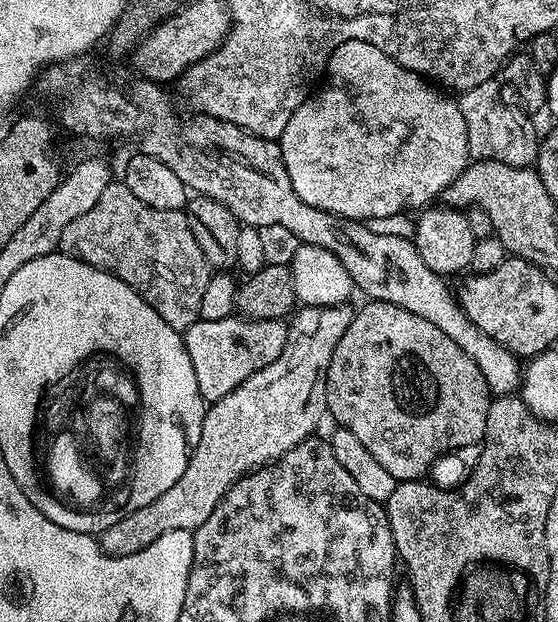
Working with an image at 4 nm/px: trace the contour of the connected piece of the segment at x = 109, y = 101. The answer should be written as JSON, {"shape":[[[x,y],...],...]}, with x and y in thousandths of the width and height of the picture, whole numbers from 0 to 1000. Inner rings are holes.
{"shape":[[[120,106],[111,113],[84,113],[68,124],[66,141],[72,141],[81,153],[91,161],[100,161],[106,169],[100,170],[99,180],[106,185],[108,207],[122,206],[127,212],[136,212],[142,219],[172,219],[181,225],[206,225],[215,219],[220,225],[244,225],[249,230],[247,243],[260,251],[272,251],[281,254],[281,260],[296,260],[296,267],[303,267],[303,273],[310,273],[310,280],[317,280],[317,286],[324,286],[328,297],[339,304],[344,310],[373,315],[382,318],[389,325],[396,325],[403,333],[418,342],[428,354],[430,362],[443,362],[446,365],[457,365],[468,368],[468,322],[453,322],[453,280],[468,280],[468,283],[478,283],[486,286],[486,293],[496,293],[500,296],[500,355],[493,360],[507,367],[509,375],[530,379],[530,387],[545,392],[559,392],[561,395],[575,395],[582,402],[590,402],[590,408],[597,408],[597,415],[604,415],[604,421],[611,421],[611,428],[618,428],[618,434],[625,441],[625,447],[636,455],[638,465],[647,471],[652,469],[658,479],[665,482],[681,482],[683,486],[697,486],[699,489],[710,489],[719,492],[726,498],[733,498],[740,505],[747,505],[754,511],[762,511],[762,518],[776,518],[776,524],[783,524],[783,531],[790,531],[797,537],[805,537],[805,543],[812,543],[812,550],[819,550],[819,556],[826,556],[826,563],[833,563],[833,569],[841,569],[841,576],[848,576],[848,582],[855,582],[855,595],[862,595],[862,601],[869,601],[869,614],[876,621],[882,638],[891,637],[914,637],[932,622],[934,617],[934,579],[932,574],[921,572],[905,556],[898,556],[891,550],[884,550],[884,543],[871,540],[862,531],[855,531],[855,524],[848,524],[848,518],[841,518],[841,511],[830,503],[830,494],[823,490],[817,471],[812,463],[806,463],[803,452],[781,441],[776,434],[769,434],[769,428],[762,428],[762,415],[754,415],[754,408],[744,400],[742,391],[735,384],[729,386],[722,379],[699,379],[694,373],[670,373],[670,365],[659,363],[656,359],[627,354],[616,347],[599,347],[590,344],[582,338],[568,338],[557,334],[547,325],[539,325],[539,318],[532,318],[532,312],[525,305],[525,293],[518,293],[518,280],[511,273],[511,260],[507,259],[507,249],[500,240],[498,230],[489,225],[477,225],[466,219],[453,217],[452,212],[441,212],[432,203],[425,203],[418,196],[403,196],[396,190],[382,190],[380,186],[367,186],[362,183],[341,183],[342,186],[321,186],[321,180],[314,175],[314,167],[306,162],[306,154],[297,148],[290,133],[276,129],[258,127],[256,135],[192,135],[192,129],[185,122],[170,122],[170,116],[163,109],[127,109],[134,106]]]}

